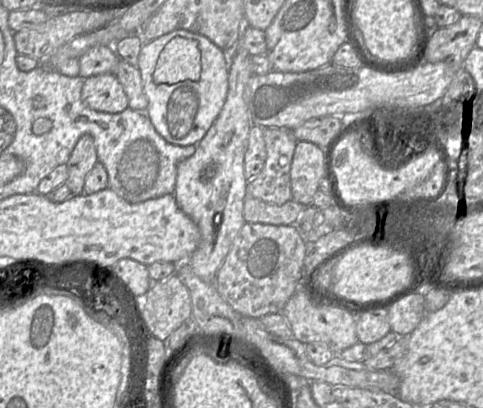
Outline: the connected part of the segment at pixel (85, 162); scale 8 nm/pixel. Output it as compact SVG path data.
M89 134L82 135L66 164L69 171L66 184L72 195L84 194L83 187L86 176L97 162L98 157L93 137Z

